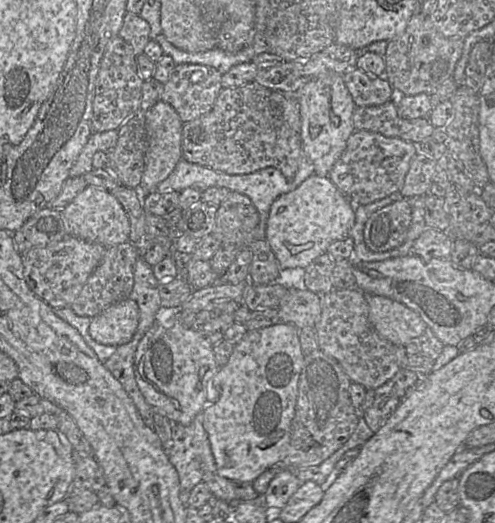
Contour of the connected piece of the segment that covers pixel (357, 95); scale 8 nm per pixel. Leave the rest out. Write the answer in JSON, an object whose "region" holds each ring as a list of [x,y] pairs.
{"region":[[[354,68],[343,78],[356,106],[377,106],[392,100],[393,87],[385,75],[372,77]]]}

